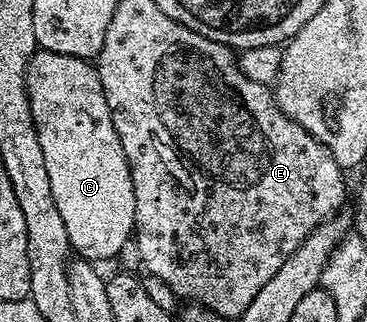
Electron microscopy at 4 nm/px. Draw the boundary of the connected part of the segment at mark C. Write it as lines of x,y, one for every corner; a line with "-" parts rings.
38,50
29,60
25,85
31,118
35,122
35,134
39,134
39,146
43,146
43,158
47,161
51,194
55,198
55,206
59,206
63,226
67,226
70,249
80,259
90,262
120,257
123,246
133,234
135,190
119,134
115,134
115,122
111,122
111,110
107,106
96,67
90,61
74,56

